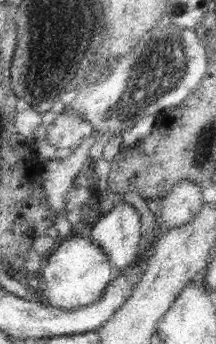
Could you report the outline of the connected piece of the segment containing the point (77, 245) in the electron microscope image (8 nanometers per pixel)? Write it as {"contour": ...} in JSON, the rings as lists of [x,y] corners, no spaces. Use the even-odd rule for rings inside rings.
{"contour":[[[73,234],[59,239],[46,255],[39,277],[48,303],[57,309],[69,311],[95,303],[106,293],[105,289],[114,279],[114,273],[107,254],[89,236]]]}

